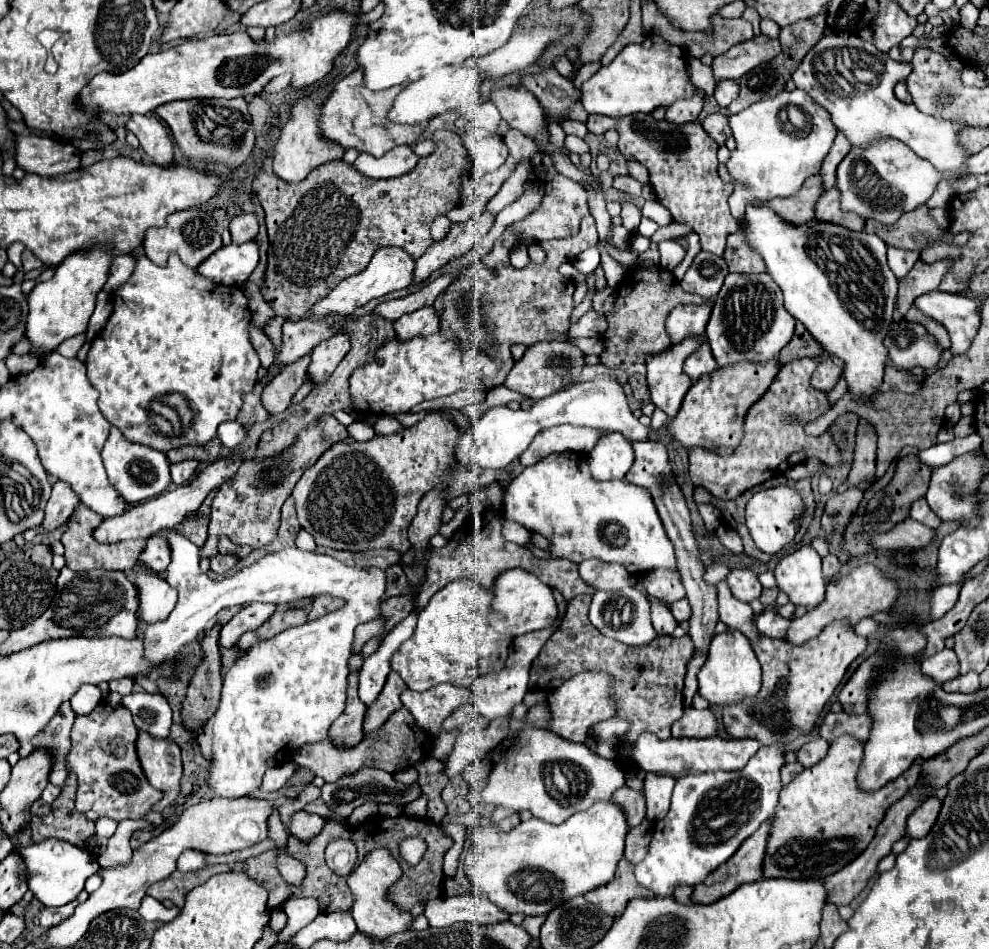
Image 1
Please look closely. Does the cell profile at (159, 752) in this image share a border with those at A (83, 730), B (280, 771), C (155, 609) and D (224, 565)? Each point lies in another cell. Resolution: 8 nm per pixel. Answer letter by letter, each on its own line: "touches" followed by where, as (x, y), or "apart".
A: touches (145, 774)
B: apart
C: apart
D: apart

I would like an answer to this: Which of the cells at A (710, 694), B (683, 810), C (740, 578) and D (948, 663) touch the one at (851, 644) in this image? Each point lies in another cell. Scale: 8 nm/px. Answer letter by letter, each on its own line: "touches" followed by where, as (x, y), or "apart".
A: touches (758, 662)
B: touches (774, 743)
C: touches (733, 594)
D: apart

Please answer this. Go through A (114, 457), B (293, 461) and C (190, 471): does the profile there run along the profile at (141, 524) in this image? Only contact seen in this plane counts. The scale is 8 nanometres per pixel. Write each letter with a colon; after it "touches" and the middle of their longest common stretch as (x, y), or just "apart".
A: touches (148, 499)
B: touches (231, 476)
C: touches (189, 482)

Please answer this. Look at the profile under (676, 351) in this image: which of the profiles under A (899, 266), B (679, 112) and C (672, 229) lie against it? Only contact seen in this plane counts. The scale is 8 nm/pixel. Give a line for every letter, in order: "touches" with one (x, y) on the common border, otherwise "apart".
A: apart
B: apart
C: apart

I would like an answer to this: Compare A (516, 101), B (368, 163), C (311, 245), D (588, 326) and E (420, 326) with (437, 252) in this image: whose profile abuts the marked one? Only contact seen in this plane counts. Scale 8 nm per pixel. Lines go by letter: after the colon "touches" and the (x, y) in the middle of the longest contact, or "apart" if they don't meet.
A: apart
B: apart
C: touches (425, 250)
D: apart
E: apart

